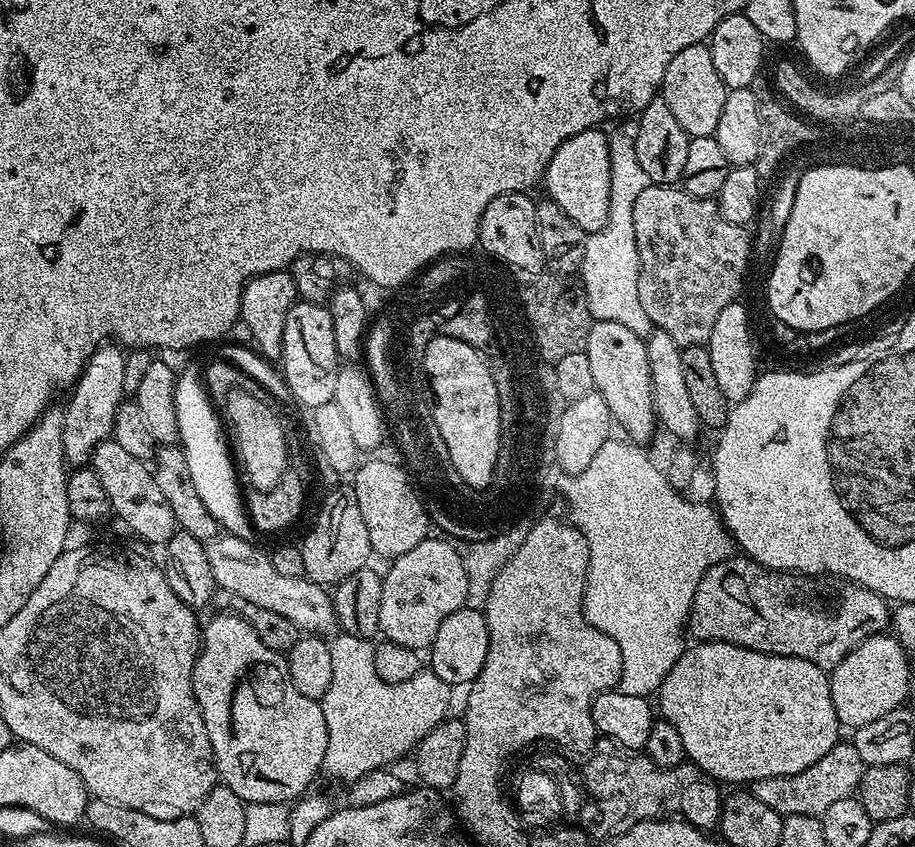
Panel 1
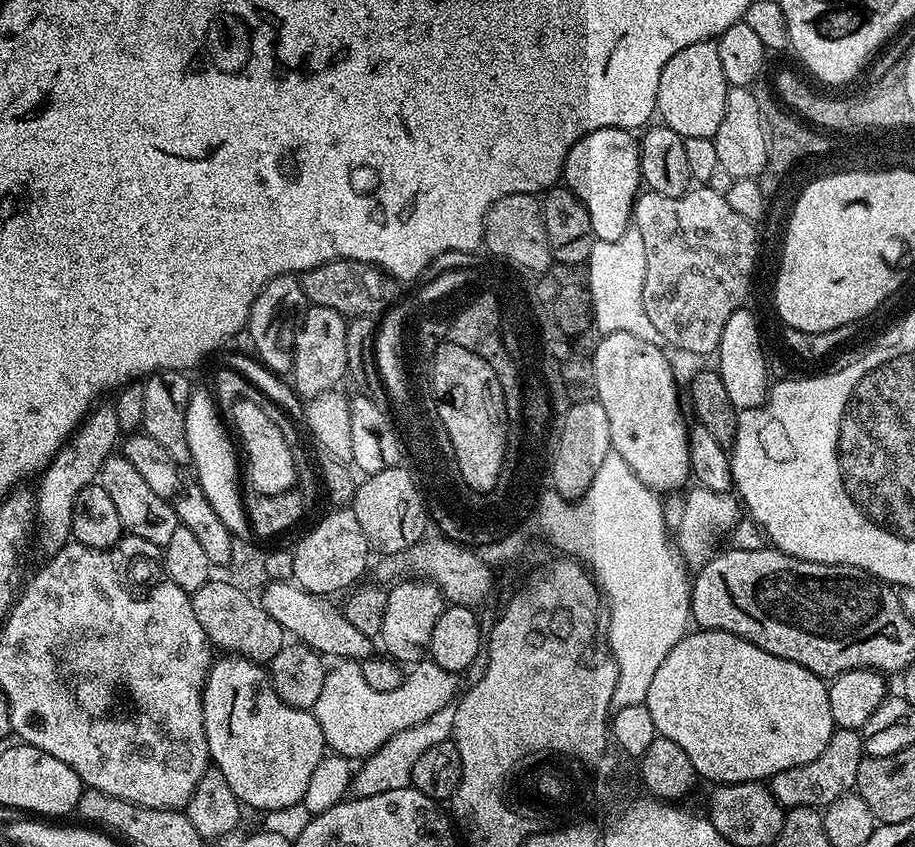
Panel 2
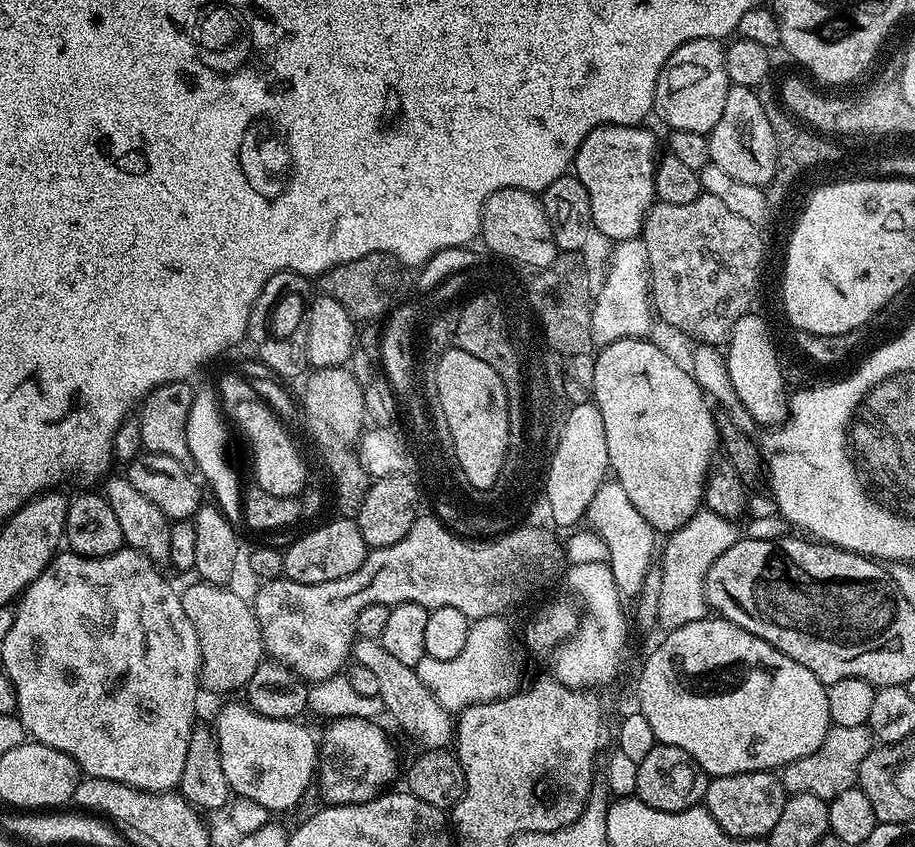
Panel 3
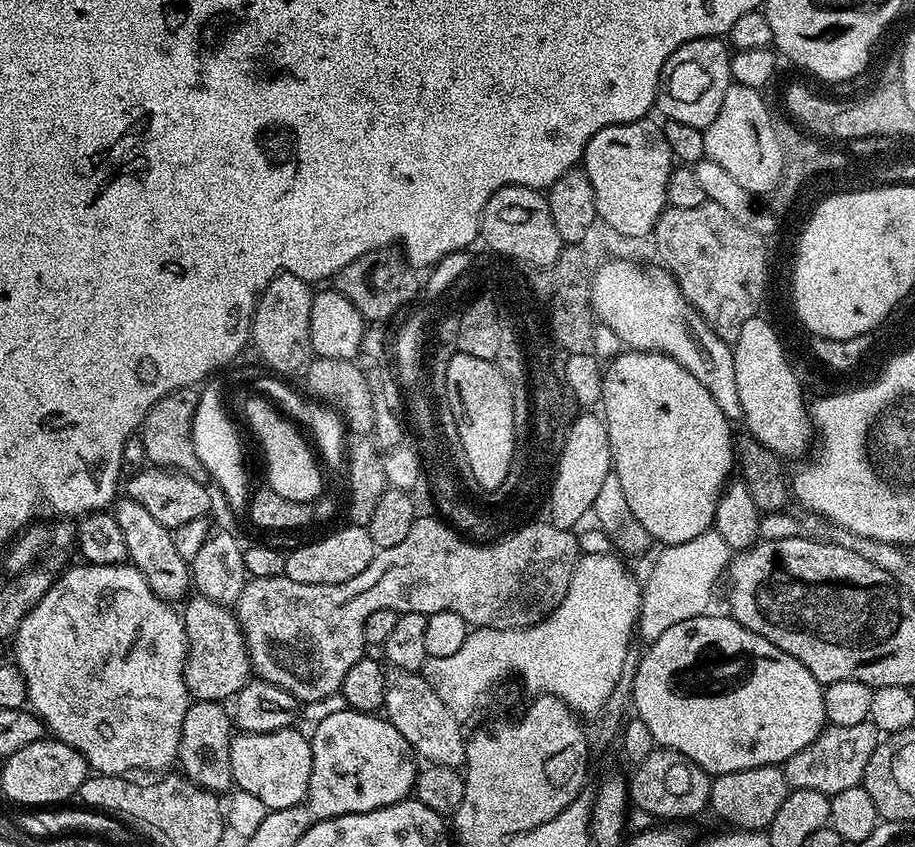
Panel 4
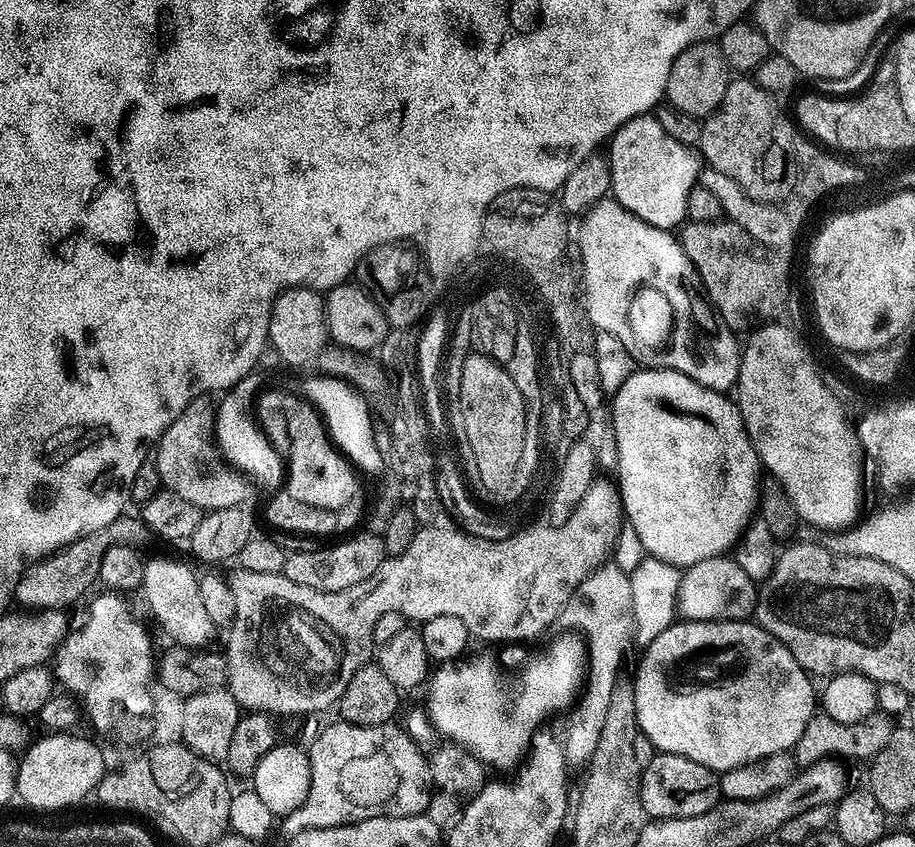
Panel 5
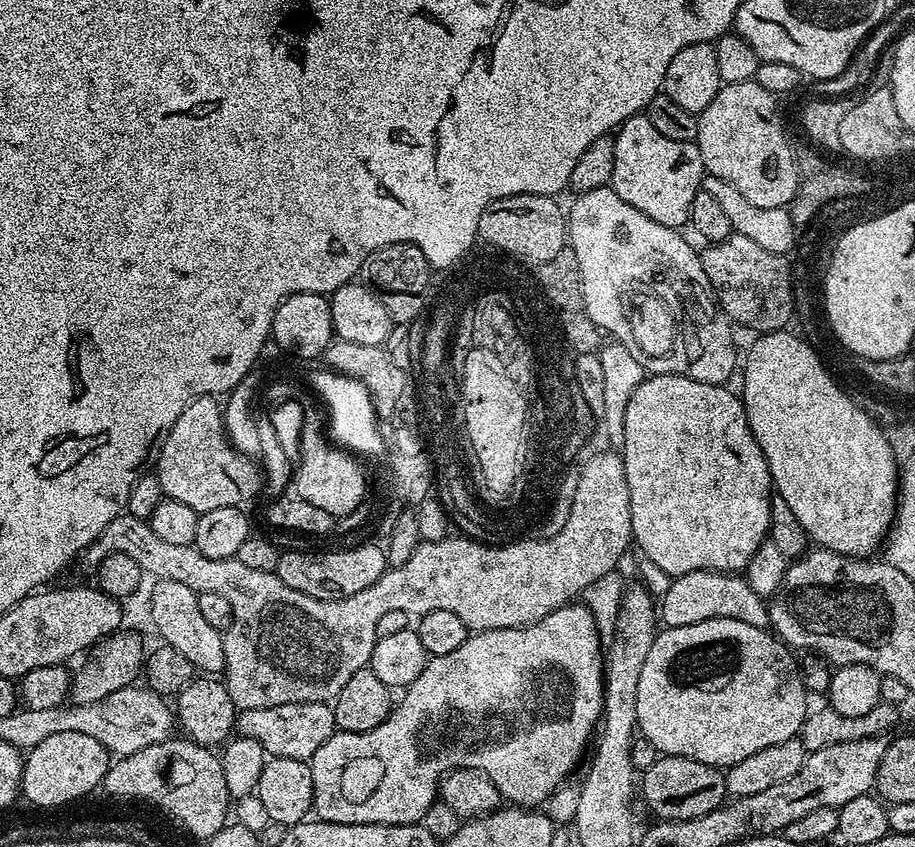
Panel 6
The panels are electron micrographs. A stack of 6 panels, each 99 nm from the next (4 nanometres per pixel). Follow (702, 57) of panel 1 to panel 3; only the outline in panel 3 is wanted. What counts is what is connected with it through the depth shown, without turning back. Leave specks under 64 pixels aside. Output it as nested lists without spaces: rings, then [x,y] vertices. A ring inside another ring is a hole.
[[[691,40],[666,62],[658,74],[656,93],[652,99],[654,116],[672,130],[694,130],[705,134],[722,118],[722,106],[726,106],[726,94],[730,81],[724,65],[725,45],[718,40]]]

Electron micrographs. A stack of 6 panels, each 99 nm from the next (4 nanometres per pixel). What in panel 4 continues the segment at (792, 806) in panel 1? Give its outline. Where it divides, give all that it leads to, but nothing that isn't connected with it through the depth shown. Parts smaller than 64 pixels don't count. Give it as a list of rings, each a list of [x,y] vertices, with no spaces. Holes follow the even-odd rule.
[[[868,720],[858,722],[858,726],[828,724],[806,750],[798,750],[794,758],[784,761],[782,767],[789,789],[818,790],[831,798],[842,790],[857,787],[864,779],[866,762],[870,762],[870,754],[874,754],[881,739],[882,733]]]

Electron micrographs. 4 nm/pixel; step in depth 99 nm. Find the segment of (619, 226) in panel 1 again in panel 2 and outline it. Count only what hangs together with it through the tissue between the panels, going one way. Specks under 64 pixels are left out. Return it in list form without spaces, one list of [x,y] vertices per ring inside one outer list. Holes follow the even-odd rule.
[[[630,226],[614,242],[596,240],[592,245],[586,261],[586,281],[592,299],[592,322],[597,333],[609,336],[615,332],[635,334],[651,344],[664,344],[662,334],[650,322],[646,315],[646,306],[642,306],[642,282],[646,278],[646,246],[642,246],[642,234],[634,226]]]

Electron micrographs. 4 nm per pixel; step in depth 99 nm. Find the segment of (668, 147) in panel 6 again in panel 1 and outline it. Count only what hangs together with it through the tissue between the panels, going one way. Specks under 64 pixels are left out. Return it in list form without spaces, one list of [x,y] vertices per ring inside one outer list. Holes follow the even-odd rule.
[[[599,127],[587,128],[582,130],[582,134],[574,134],[574,138],[566,138],[566,142],[562,142],[562,146],[558,146],[558,150],[554,150],[554,158],[550,158],[542,181],[542,188],[548,191],[545,192],[547,199],[552,200],[558,206],[562,206],[562,210],[574,222],[578,222],[578,226],[582,226],[584,232],[589,234],[605,228],[610,214],[612,155],[608,149],[608,136],[605,133],[600,133],[600,131]]]

